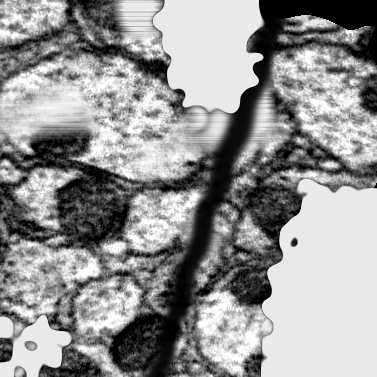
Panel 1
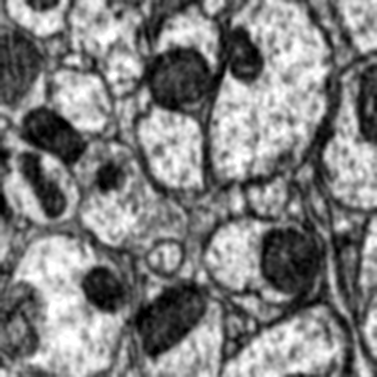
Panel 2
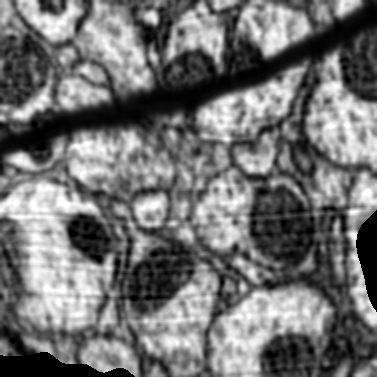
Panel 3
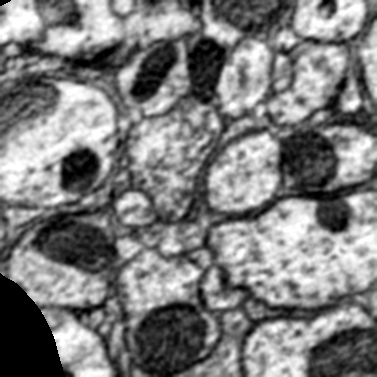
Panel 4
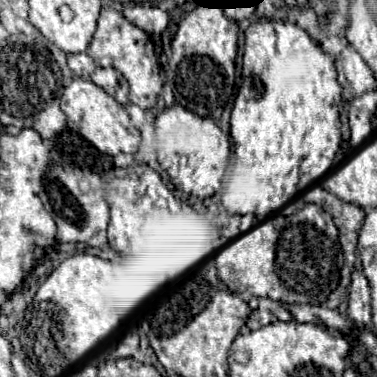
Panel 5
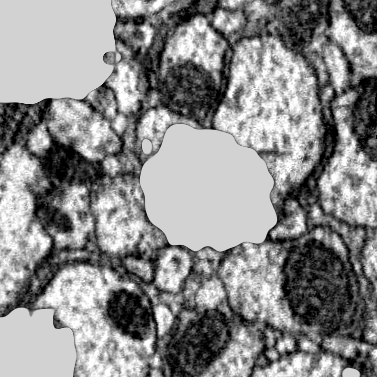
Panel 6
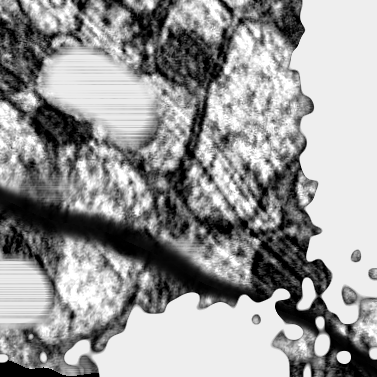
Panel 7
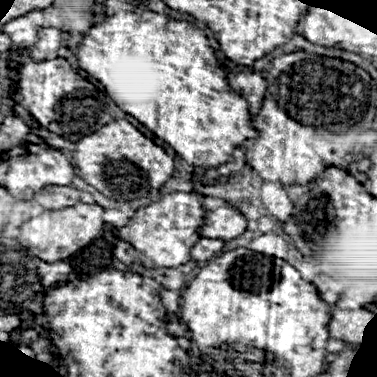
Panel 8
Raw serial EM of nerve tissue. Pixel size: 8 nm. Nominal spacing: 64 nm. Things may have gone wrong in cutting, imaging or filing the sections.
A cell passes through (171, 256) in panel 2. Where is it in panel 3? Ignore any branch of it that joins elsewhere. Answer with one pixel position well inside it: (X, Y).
(151, 212)

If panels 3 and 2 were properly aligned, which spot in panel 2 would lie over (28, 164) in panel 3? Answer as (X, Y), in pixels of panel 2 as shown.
(42, 215)

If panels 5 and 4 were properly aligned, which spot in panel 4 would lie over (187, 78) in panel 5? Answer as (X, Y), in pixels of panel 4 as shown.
(311, 148)

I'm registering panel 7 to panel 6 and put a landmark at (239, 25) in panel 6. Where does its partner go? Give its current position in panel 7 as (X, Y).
(243, 0)

